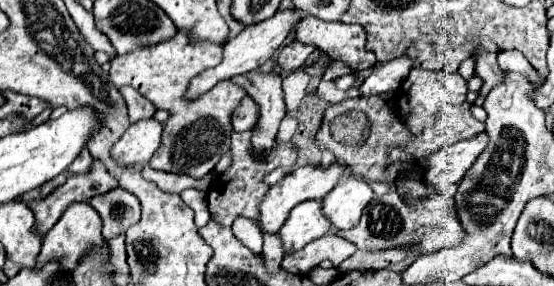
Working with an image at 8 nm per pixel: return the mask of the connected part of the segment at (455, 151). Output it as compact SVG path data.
M481 132L471 140L463 140L433 152L427 158L427 166L423 170L423 182L427 186L459 184L485 146L487 146L487 134Z

